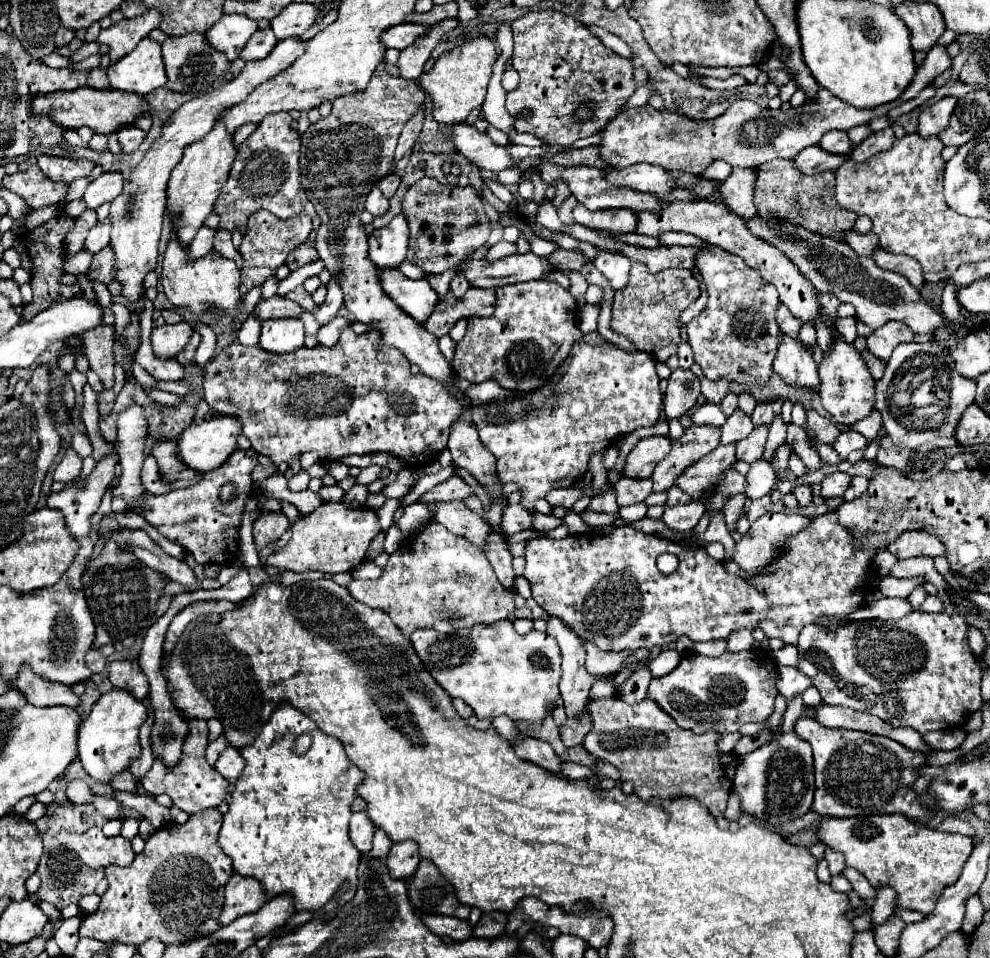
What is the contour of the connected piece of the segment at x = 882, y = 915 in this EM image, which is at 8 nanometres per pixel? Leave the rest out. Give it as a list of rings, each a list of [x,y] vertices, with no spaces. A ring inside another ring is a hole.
[[[879,887],[875,889],[875,905],[871,911],[871,921],[873,923],[883,923],[887,921],[889,915],[893,915],[895,909],[895,891],[891,887]]]

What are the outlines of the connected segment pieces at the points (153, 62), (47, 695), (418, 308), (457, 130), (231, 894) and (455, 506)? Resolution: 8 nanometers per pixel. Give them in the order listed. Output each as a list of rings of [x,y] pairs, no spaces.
[[[145,37],[127,57],[121,57],[115,65],[109,65],[107,77],[111,89],[127,93],[145,95],[157,87],[163,87],[167,77],[161,57],[161,43]]]
[[[23,665],[23,669],[19,669],[19,679],[15,679],[15,687],[23,691],[25,699],[31,705],[39,705],[39,707],[79,705],[79,697],[71,691],[69,685],[59,685],[57,681],[41,681],[41,677],[35,677],[29,665]]]
[[[377,269],[377,273],[383,291],[415,321],[425,321],[431,315],[439,297],[425,279],[409,279],[399,269],[387,269],[387,273]]]
[[[459,123],[453,127],[449,137],[453,139],[455,151],[463,153],[469,161],[475,161],[481,169],[489,169],[489,171],[497,173],[497,171],[513,165],[513,161],[505,153],[505,147],[495,145],[489,139],[489,135],[479,133],[475,127]]]
[[[237,873],[225,885],[225,907],[219,917],[221,925],[229,925],[241,915],[257,911],[267,901],[267,893],[253,877],[239,877]]]
[[[437,501],[433,519],[451,529],[451,533],[467,537],[473,545],[485,549],[483,543],[489,533],[489,523],[473,513],[465,501]]]

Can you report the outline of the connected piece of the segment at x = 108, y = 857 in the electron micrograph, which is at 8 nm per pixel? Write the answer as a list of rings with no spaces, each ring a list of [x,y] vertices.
[[[91,827],[89,831],[71,837],[69,833],[61,831],[59,842],[73,849],[91,869],[105,869],[109,865],[127,867],[133,861],[131,841],[123,839],[121,835],[105,837],[99,827]]]

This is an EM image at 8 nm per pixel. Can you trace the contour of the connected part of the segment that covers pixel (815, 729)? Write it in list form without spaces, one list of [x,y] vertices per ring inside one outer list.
[[[805,715],[795,721],[795,733],[813,747],[815,799],[811,809],[815,813],[831,817],[901,813],[913,821],[929,821],[933,817],[933,811],[923,807],[911,789],[917,779],[917,767],[925,765],[923,753],[915,753],[889,737],[827,729]]]

